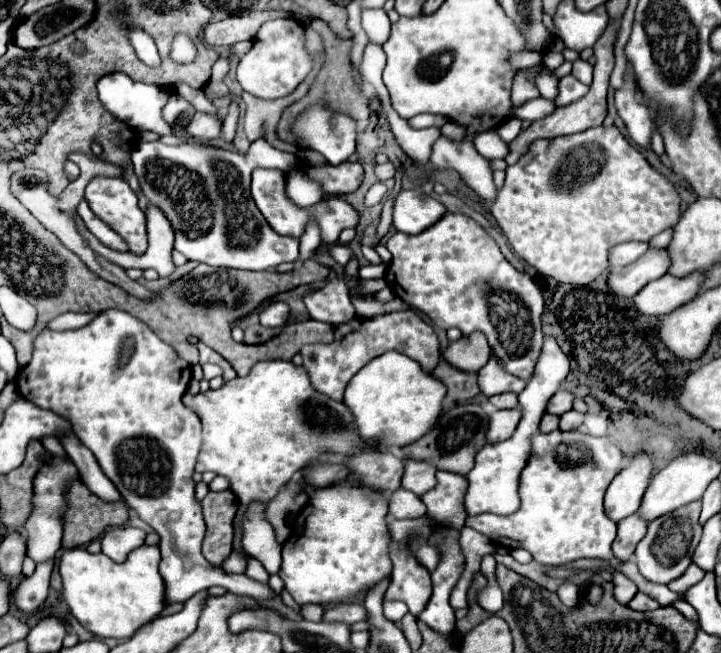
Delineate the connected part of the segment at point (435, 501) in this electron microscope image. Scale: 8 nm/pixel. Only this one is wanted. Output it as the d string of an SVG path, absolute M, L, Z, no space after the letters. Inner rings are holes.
M436 472L438 484L422 496L426 504L426 516L436 524L446 524L462 530L466 522L464 514L464 494L468 480L464 476L454 476L450 472Z

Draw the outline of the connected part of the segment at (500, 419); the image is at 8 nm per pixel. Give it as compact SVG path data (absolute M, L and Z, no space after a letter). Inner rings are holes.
M520 408L496 410L490 416L490 436L488 436L488 442L502 442L502 440L510 438L514 434L520 418L522 418L522 410Z

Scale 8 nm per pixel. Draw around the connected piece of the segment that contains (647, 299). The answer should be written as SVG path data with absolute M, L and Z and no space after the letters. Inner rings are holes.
M694 272L686 278L666 274L646 284L636 294L636 308L646 316L664 316L668 312L674 312L680 304L686 304L696 298L702 290L702 284L702 272Z

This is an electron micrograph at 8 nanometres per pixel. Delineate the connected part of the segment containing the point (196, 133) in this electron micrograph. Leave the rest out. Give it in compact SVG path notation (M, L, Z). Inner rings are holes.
M196 112L190 126L188 126L188 132L194 138L208 138L208 140L218 138L220 136L220 118L214 114Z

